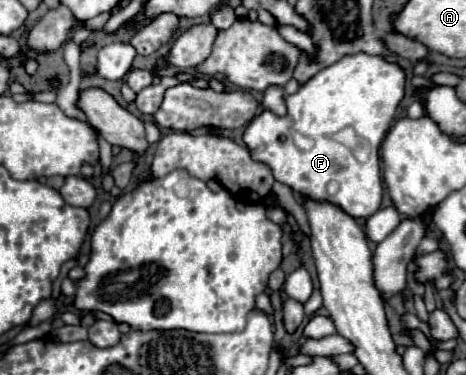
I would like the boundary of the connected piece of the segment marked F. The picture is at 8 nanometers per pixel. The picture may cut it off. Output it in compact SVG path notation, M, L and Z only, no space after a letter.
M361 52L345 56L333 66L319 70L295 94L285 94L285 116L277 116L271 110L263 110L259 116L255 116L245 128L243 142L247 144L251 158L255 162L267 164L273 172L273 178L281 184L287 184L293 192L307 200L331 202L353 218L369 218L379 210L383 196L379 146L391 126L403 94L405 72L397 64L385 62L381 56L369 56Z

